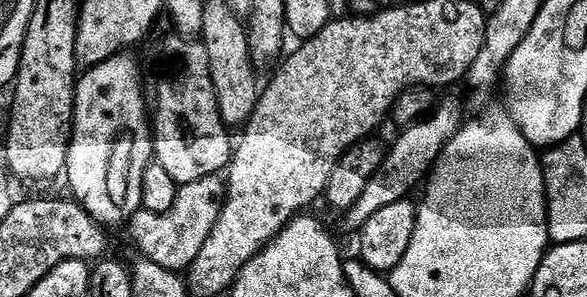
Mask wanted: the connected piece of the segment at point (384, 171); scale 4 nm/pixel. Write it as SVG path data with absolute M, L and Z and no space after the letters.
M435 111L429 120L422 120L421 123L411 128L405 129L402 136L393 145L389 145L384 162L380 170L364 186L364 194L360 201L360 214L362 220L372 218L379 210L384 210L384 206L392 206L392 202L400 202L411 195L410 191L414 187L421 185L429 177L438 155L445 148L446 143L453 138L455 132L460 127L460 119L454 112Z

